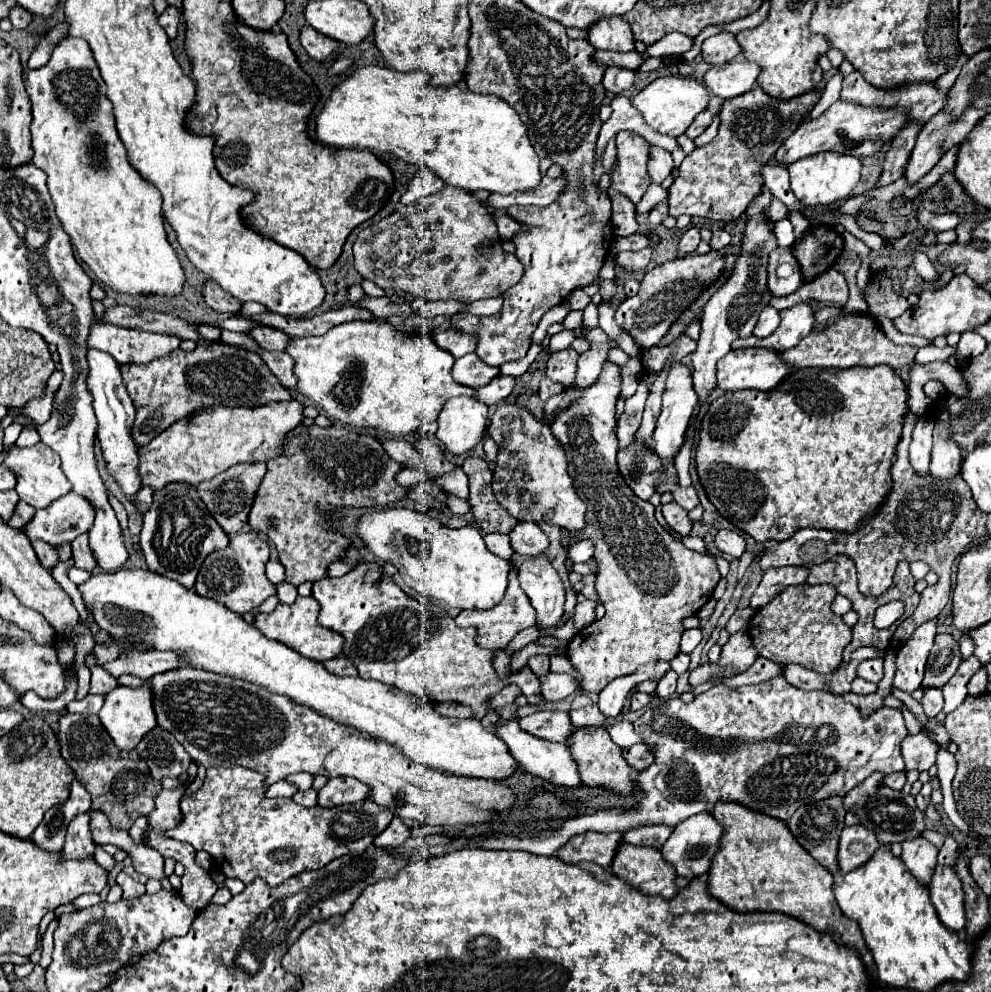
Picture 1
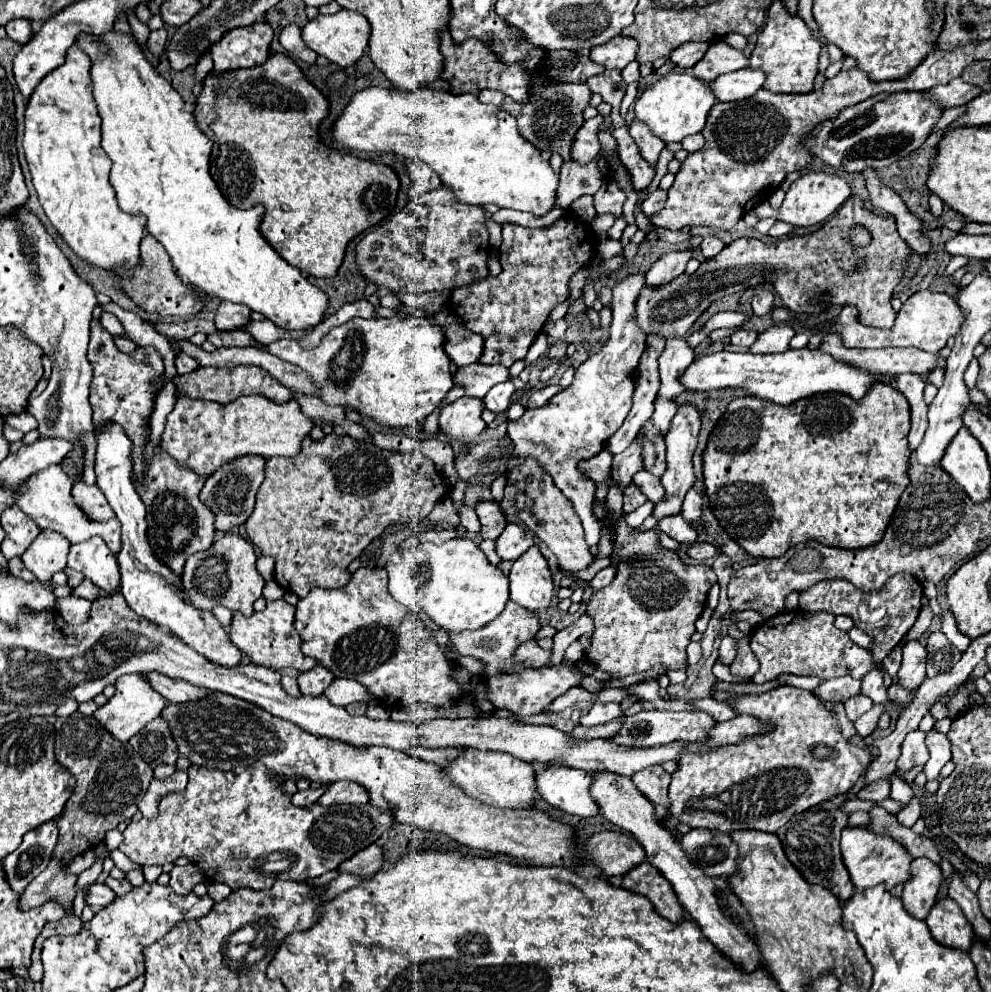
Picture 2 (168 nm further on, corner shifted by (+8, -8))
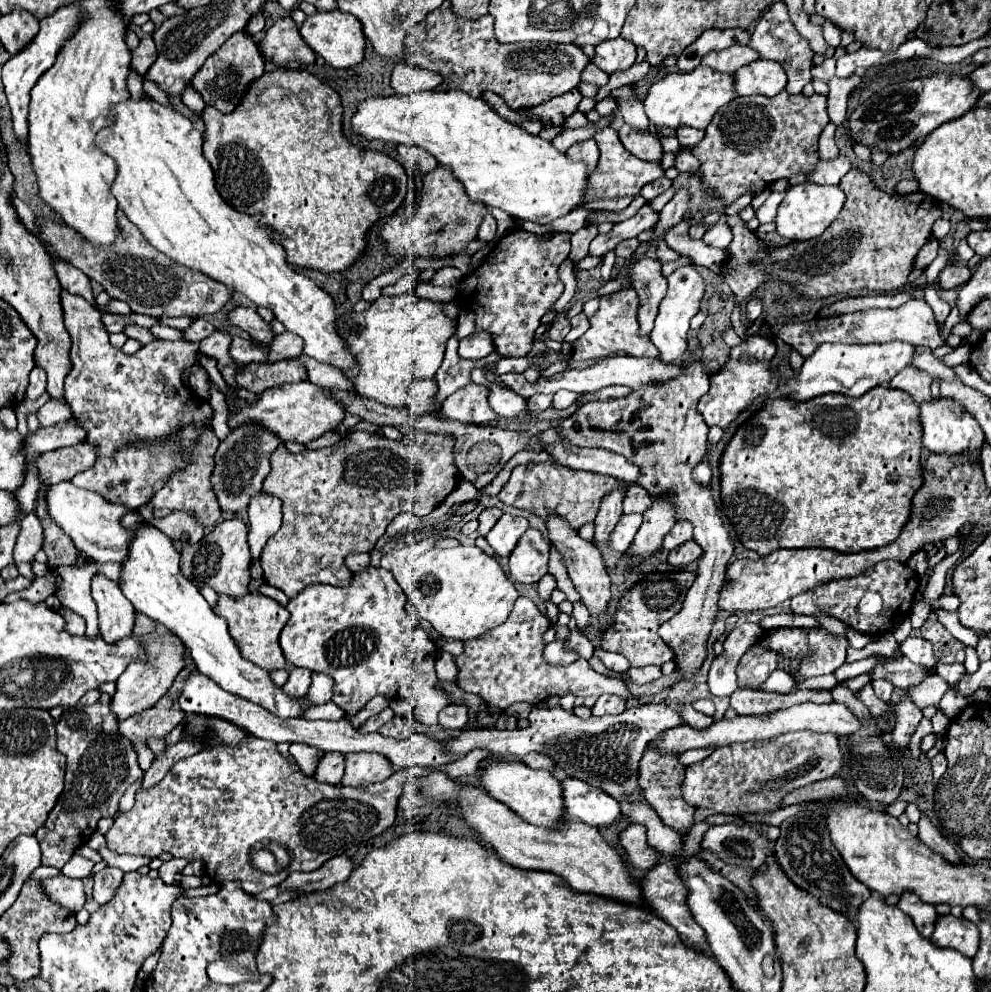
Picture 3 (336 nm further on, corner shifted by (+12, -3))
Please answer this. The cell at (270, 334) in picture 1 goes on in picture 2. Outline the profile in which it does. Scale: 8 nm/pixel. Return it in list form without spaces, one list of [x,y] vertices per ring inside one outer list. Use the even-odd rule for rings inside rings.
[[[231,330],[231,332],[213,332],[213,334],[207,334],[207,340],[211,344],[215,344],[217,348],[221,346],[253,346],[255,340],[249,332],[243,332],[243,330]]]

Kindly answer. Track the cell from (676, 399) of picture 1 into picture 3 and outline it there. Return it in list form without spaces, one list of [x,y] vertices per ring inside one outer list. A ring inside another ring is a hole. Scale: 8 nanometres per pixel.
[[[687,265],[687,267],[681,267],[677,271],[673,271],[667,277],[667,281],[669,281],[669,289],[667,289],[665,299],[659,305],[659,315],[657,315],[657,321],[655,321],[655,329],[651,331],[651,341],[659,349],[659,359],[661,361],[679,363],[687,353],[689,321],[699,309],[699,301],[703,297],[705,283],[703,283],[703,277],[695,271],[693,265]]]

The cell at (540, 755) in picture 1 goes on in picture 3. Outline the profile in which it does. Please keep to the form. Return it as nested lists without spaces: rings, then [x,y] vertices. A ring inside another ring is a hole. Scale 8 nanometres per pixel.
[[[573,777],[561,779],[565,817],[571,821],[583,821],[593,827],[609,825],[621,817],[617,799],[609,793]]]

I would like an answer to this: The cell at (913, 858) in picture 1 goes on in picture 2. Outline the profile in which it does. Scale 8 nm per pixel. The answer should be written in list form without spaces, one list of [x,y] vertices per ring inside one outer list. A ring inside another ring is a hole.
[[[927,858],[913,860],[913,878],[903,886],[901,896],[905,910],[913,918],[917,920],[927,918],[931,906],[935,904],[939,882],[941,882],[939,866],[933,866],[933,862],[927,862]]]

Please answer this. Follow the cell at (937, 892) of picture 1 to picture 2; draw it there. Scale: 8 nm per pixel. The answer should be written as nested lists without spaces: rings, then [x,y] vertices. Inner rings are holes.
[[[941,898],[933,906],[925,922],[931,930],[931,936],[939,944],[969,952],[975,934],[973,934],[971,922],[965,918],[965,914],[961,914],[961,908],[957,906],[957,902],[949,898]]]

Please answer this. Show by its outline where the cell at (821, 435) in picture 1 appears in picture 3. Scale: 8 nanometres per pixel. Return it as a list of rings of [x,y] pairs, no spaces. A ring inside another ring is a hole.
[[[873,387],[863,397],[845,397],[845,395],[819,395],[809,401],[793,401],[793,399],[767,399],[765,405],[749,417],[729,439],[721,461],[719,461],[719,475],[721,475],[721,511],[731,521],[739,541],[747,547],[757,551],[759,555],[769,555],[777,549],[799,549],[799,547],[829,547],[841,553],[857,553],[865,549],[877,549],[883,545],[889,545],[897,535],[901,533],[901,527],[905,525],[909,517],[911,497],[921,487],[921,423],[919,423],[919,407],[905,391],[897,391],[891,387]]]

